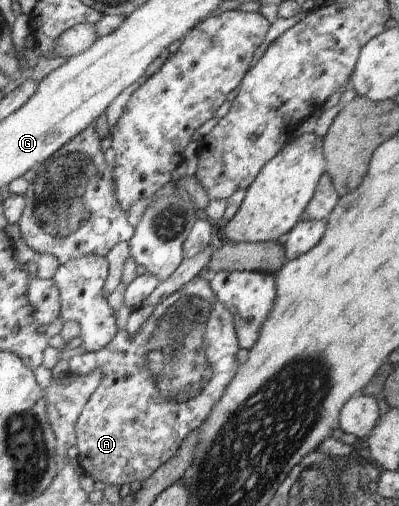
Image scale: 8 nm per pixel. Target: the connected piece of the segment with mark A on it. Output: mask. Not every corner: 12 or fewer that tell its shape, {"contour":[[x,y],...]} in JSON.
{"contour":[[196,276],[135,333],[69,358],[104,374],[76,422],[94,482],[148,480],[240,367]]}

